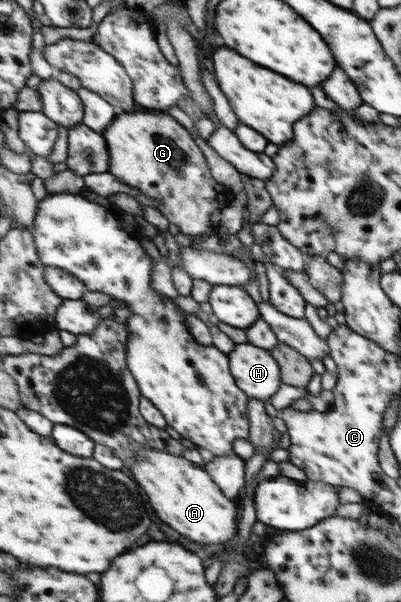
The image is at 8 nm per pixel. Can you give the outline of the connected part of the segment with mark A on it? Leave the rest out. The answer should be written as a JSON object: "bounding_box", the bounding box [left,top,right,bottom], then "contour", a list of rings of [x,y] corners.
{"bounding_box":[128,447,240,545],"contour":[[[137,447],[135,458],[128,463],[128,468],[145,487],[159,519],[177,529],[181,535],[209,545],[222,545],[237,535],[237,507],[240,502],[224,494],[204,465],[160,449]]]}

